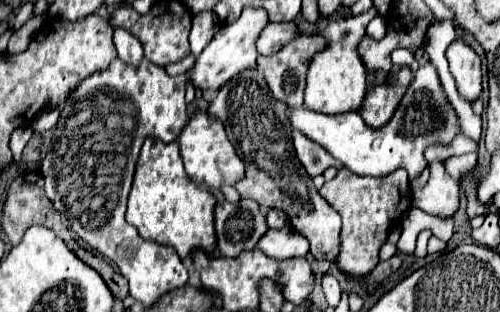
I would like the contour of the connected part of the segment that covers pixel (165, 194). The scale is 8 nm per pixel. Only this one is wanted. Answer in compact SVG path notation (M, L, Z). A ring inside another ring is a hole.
M157 138L145 140L127 204L127 222L137 228L143 240L173 246L181 260L189 258L195 250L213 254L217 244L213 228L215 202L215 196L207 188L199 188L187 176L177 142L163 144Z

